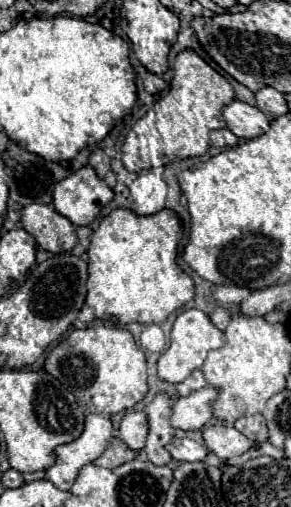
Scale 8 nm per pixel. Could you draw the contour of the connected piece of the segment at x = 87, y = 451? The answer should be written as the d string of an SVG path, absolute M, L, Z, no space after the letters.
M90 413L86 415L86 425L82 435L66 445L54 449L56 461L44 473L44 479L54 483L62 491L70 491L80 467L92 463L112 439L112 423L104 415Z

